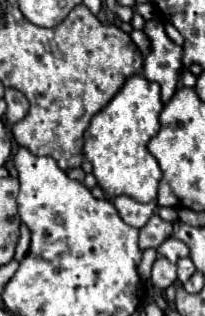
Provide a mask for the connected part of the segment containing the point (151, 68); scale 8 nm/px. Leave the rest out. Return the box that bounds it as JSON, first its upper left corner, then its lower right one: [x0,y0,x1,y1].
[143,20,183,102]

